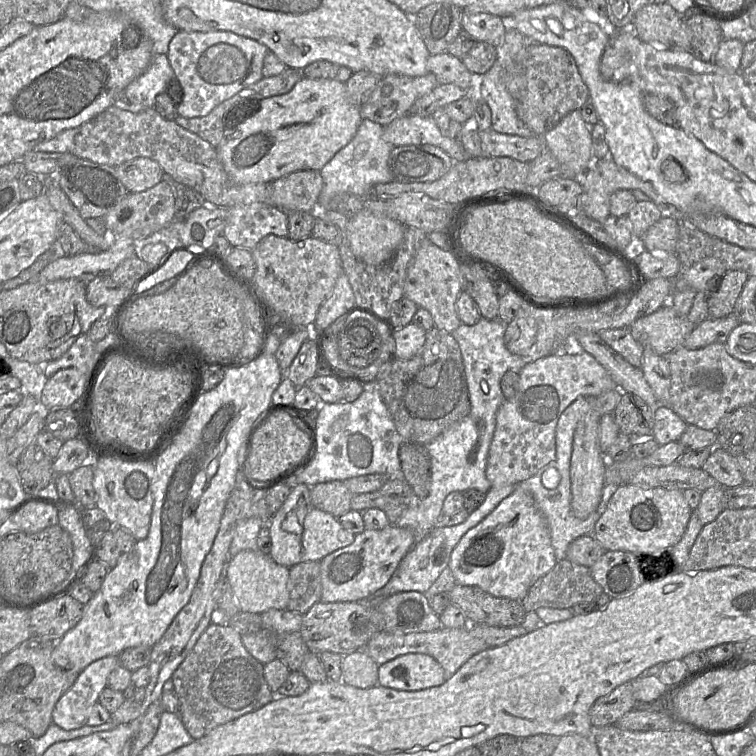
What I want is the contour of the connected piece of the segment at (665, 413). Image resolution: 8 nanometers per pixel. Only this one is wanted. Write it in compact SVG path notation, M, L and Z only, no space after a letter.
M658 404L653 408L653 436L658 445L677 441L688 424L667 404Z

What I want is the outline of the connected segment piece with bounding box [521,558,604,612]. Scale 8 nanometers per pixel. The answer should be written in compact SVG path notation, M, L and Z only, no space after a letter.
M564 558L557 561L548 573L540 577L529 588L527 595L521 600L521 604L526 612L536 611L540 607L565 609L580 602L592 601L602 593L604 593L603 589L593 579L589 567L575 564Z

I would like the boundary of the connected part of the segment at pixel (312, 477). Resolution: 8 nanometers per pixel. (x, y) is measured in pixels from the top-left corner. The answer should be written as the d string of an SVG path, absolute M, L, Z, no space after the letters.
M364 385L364 391L352 402L321 403L316 419L316 453L311 464L293 478L288 486L315 486L330 481L345 481L367 474L383 474L403 480L399 448L403 439L376 387Z

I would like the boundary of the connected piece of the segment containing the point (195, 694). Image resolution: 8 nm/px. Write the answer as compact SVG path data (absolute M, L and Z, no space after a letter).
M212 623L171 677L179 701L178 714L195 740L219 725L262 708L273 699L264 678L263 665L248 653L241 636L228 624Z

